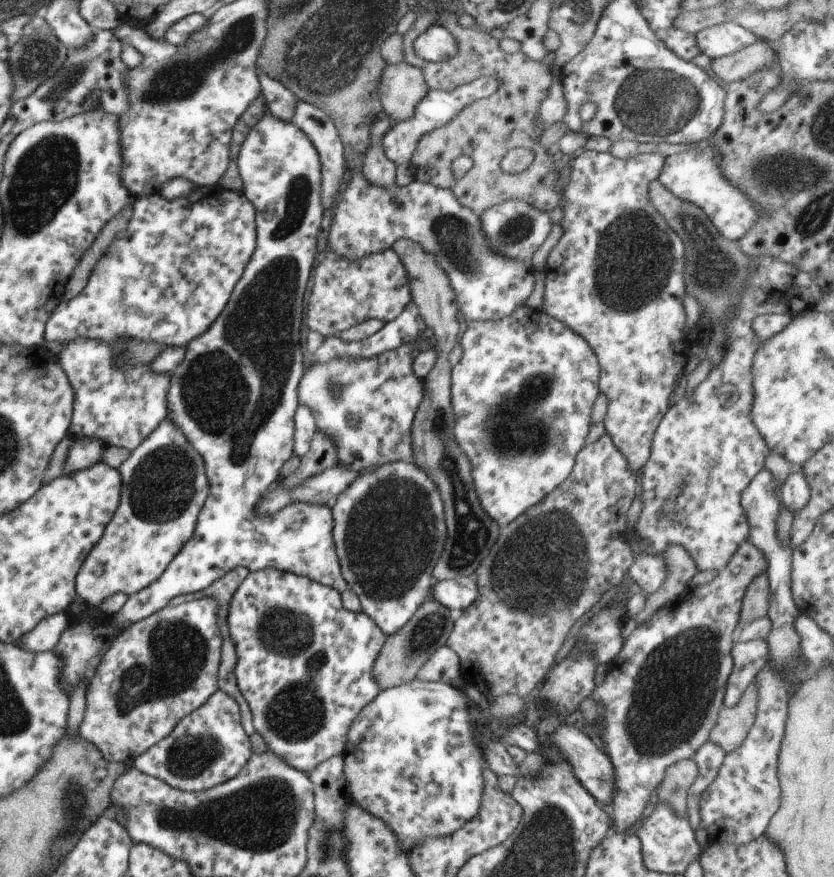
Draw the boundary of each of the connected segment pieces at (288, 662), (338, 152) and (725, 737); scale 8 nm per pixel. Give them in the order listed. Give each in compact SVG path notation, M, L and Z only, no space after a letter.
M269 567L248 571L246 577L238 584L229 599L225 622L236 654L236 663L233 669L236 685L249 707L254 732L261 736L267 750L274 752L291 768L305 774L329 757L343 755L350 724L361 712L361 709L369 704L375 698L375 695L381 691L371 674L371 667L387 637L383 634L383 631L379 630L379 627L365 613L354 613L345 610L340 601L340 593L334 588L323 586L293 573L286 573Z
M295 99L290 121L309 139L315 147L320 162L320 199L323 210L333 206L341 193L348 167L343 161L343 142L338 137L334 122L321 109L301 99Z
M751 681L735 706L721 706L715 724L708 734L709 742L719 746L725 754L735 750L744 741L755 720L757 697L758 688Z

